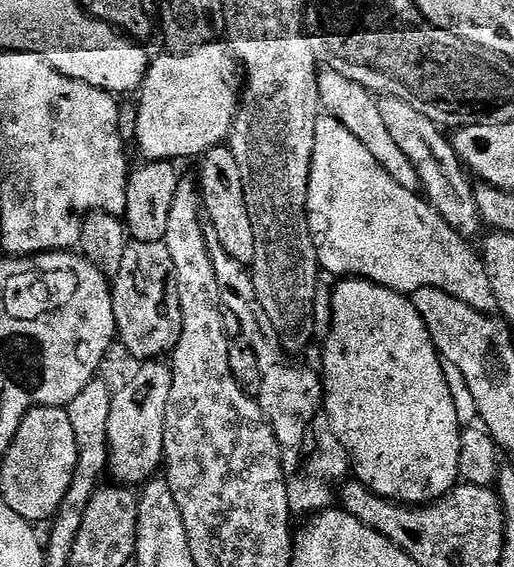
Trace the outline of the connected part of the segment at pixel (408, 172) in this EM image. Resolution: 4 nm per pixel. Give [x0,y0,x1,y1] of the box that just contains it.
[318,68,417,190]

